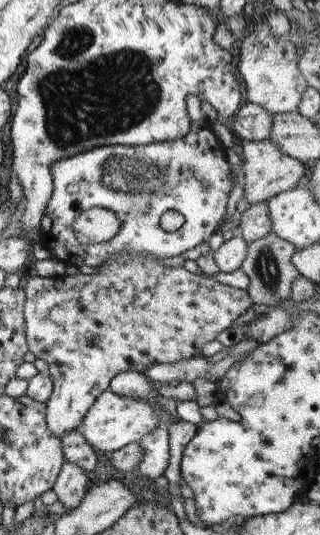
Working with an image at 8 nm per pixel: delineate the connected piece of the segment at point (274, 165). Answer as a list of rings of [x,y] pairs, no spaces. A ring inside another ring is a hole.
[[[263,139],[258,141],[243,141],[240,152],[242,153],[242,159],[244,159],[242,163],[242,172],[244,175],[242,198],[244,198],[249,205],[267,201],[268,199],[280,194],[280,192],[292,190],[292,188],[296,188],[296,186],[303,181],[303,162],[292,159],[290,156],[286,156],[286,154],[282,154],[282,150],[280,150],[272,140]]]

